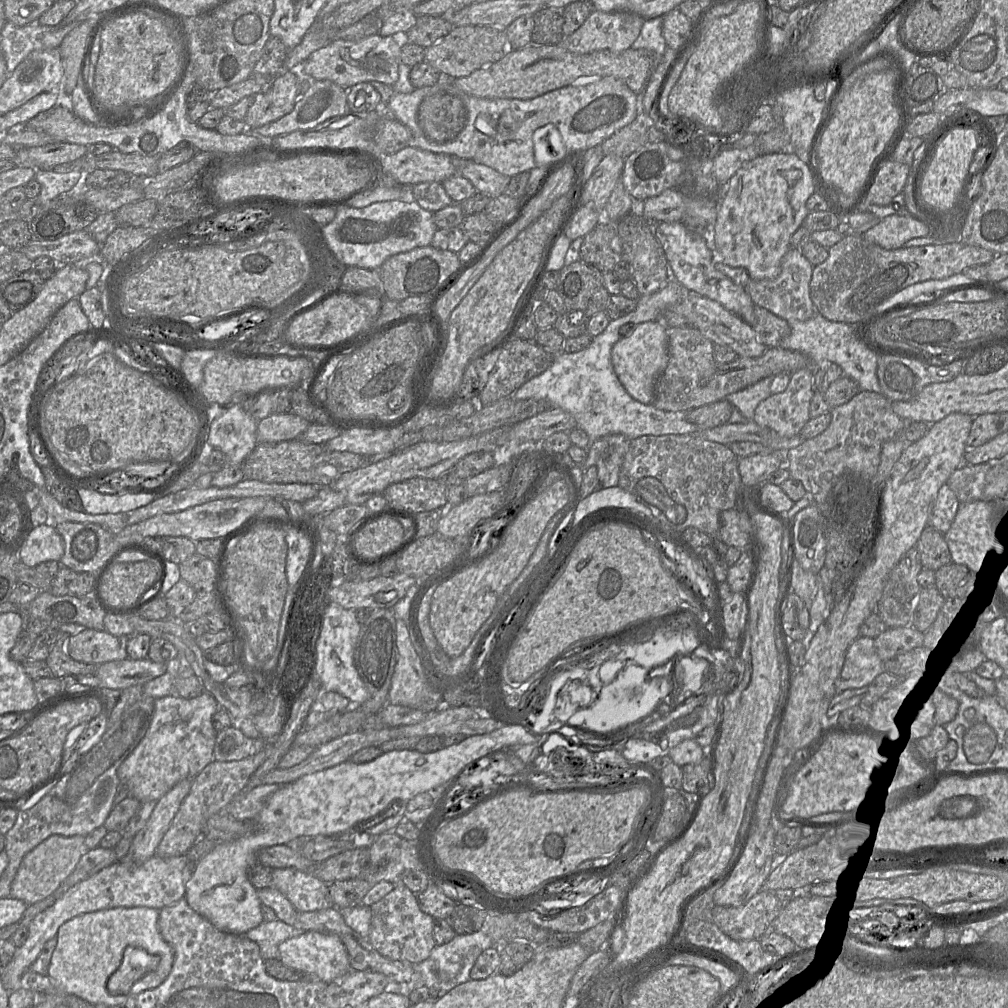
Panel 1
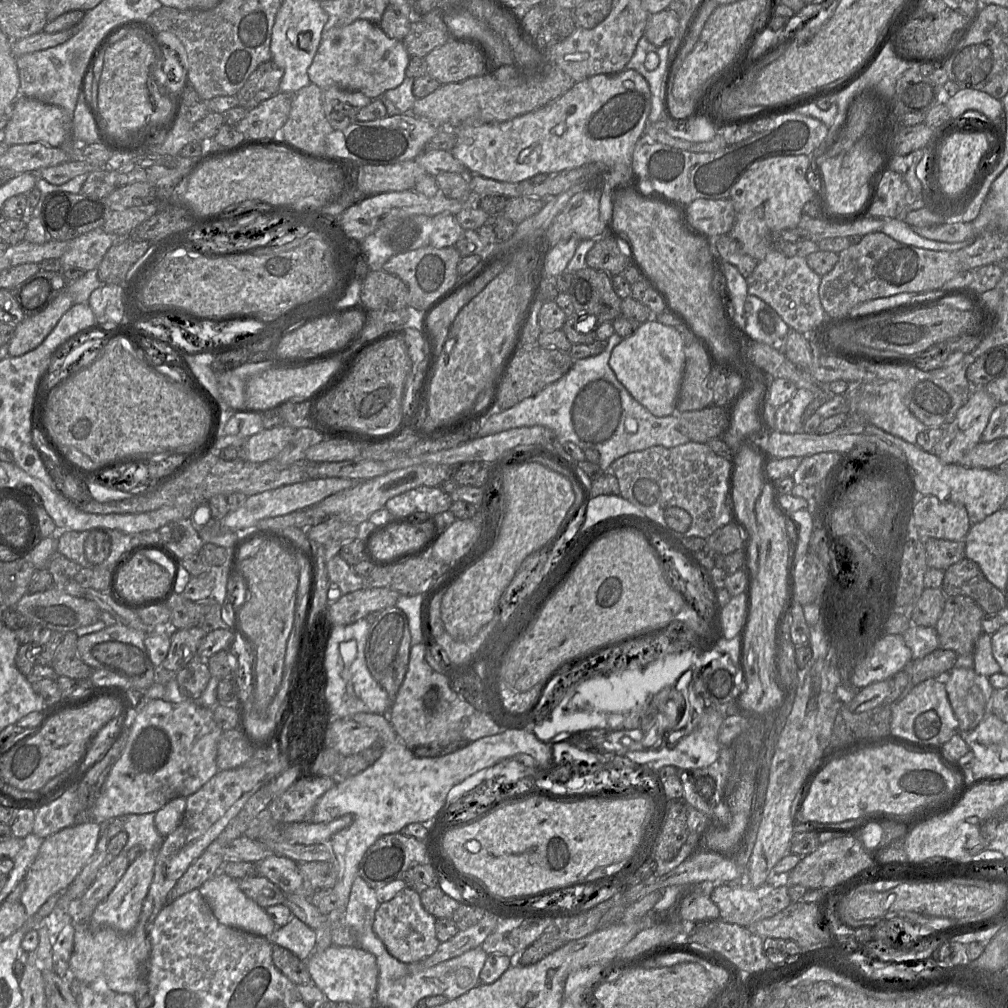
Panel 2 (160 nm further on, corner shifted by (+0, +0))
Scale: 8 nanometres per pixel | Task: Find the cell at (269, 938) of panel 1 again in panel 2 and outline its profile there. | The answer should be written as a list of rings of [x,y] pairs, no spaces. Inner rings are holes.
[[[292,917],[288,924],[277,927],[267,940],[294,953],[300,960],[306,961],[313,953],[317,933],[301,920]]]

